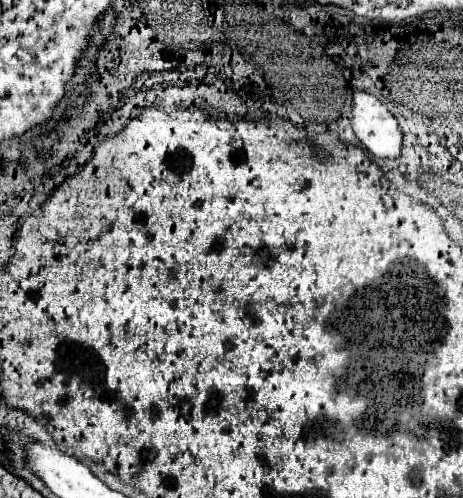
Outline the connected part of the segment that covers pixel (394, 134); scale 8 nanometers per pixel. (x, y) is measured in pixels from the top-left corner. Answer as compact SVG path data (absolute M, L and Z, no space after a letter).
M353 91L351 129L363 147L373 155L399 157L403 135L397 119L367 91Z

